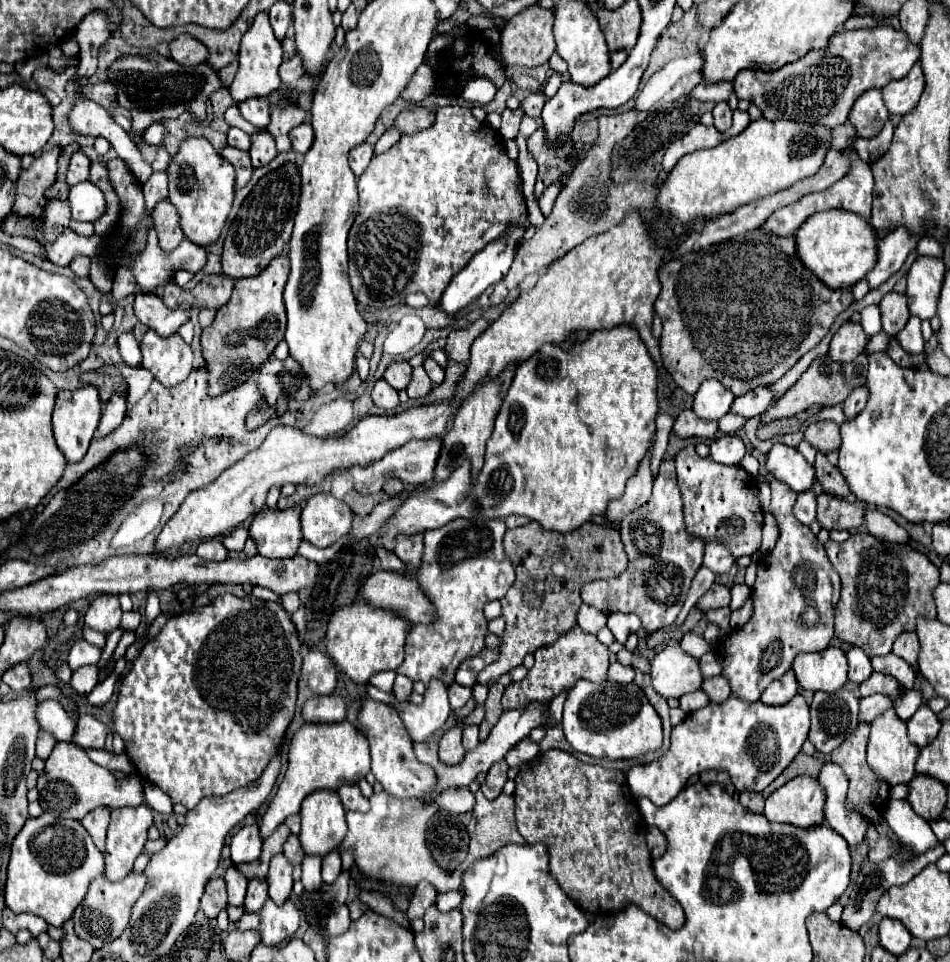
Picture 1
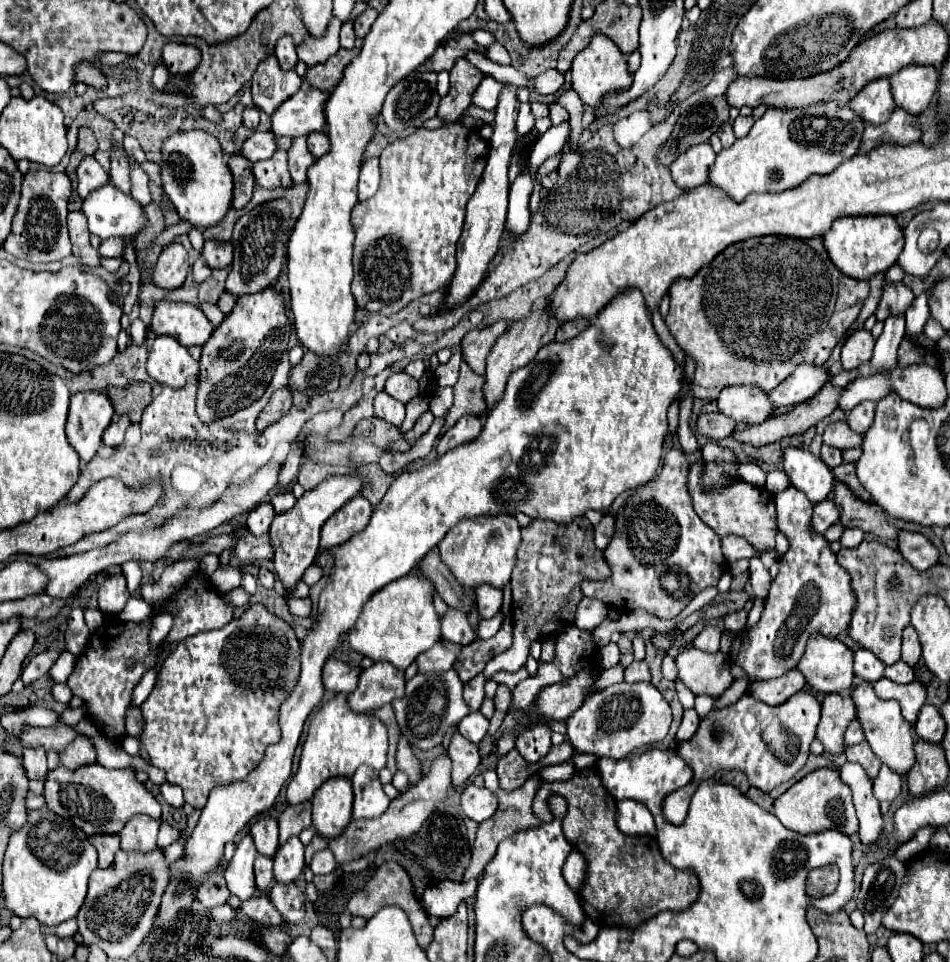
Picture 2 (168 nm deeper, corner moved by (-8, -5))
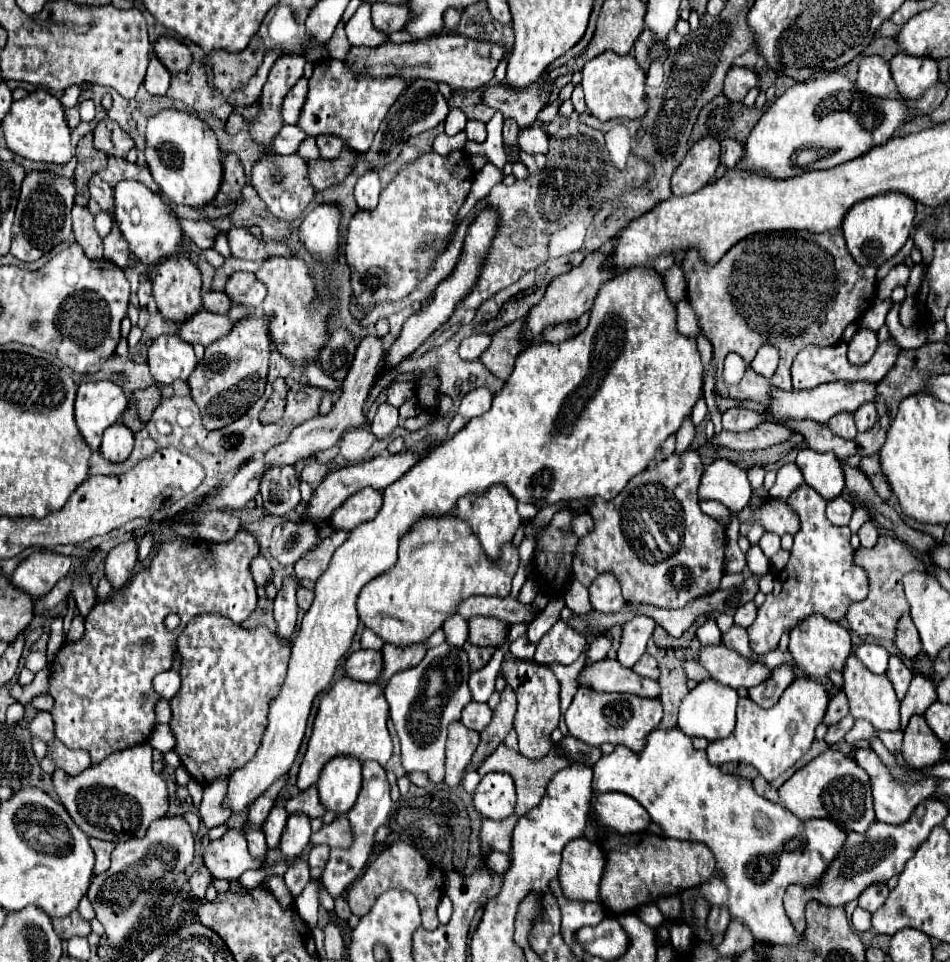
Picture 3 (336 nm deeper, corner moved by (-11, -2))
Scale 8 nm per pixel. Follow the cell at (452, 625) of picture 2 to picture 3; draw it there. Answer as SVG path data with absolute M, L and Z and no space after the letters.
M491 617L469 619L469 641L473 645L489 645L499 649L509 639L509 627L511 625Z

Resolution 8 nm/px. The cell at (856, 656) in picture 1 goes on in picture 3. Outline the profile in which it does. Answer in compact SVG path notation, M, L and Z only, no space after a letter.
M863 643L861 647L855 649L855 655L865 663L865 667L869 667L871 673L885 673L887 669L887 661L889 661L889 651L879 645L879 643Z

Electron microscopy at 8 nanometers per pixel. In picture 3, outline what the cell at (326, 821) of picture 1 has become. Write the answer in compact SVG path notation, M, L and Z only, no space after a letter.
M351 755L331 759L319 775L317 789L327 811L345 815L347 809L353 807L361 789L361 761Z

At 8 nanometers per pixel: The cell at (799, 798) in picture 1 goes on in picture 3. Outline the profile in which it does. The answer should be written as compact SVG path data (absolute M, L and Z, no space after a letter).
M827 749L805 767L801 767L789 781L779 787L781 803L793 811L799 819L831 819L843 831L867 831L875 821L875 809L871 803L871 781L869 775L855 763L853 757L843 755L837 749Z

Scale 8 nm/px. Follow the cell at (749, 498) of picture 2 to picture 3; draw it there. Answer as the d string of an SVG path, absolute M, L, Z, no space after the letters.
M769 499L769 503L763 503L761 509L751 511L749 507L745 507L739 513L739 521L759 521L765 531L777 533L777 535L795 535L799 531L799 515L785 503L779 499Z

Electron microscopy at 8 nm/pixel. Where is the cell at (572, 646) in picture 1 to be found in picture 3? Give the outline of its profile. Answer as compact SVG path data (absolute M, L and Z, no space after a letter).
M683 661L683 665L685 665L685 673L687 673L689 679L705 681L705 679L711 677L711 675L709 675L709 673L699 665L699 663L695 663L695 661Z

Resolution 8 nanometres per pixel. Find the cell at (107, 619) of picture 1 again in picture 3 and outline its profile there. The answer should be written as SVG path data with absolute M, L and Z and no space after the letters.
M129 537L127 541L113 547L105 559L105 575L109 577L113 589L123 587L131 579L135 565L137 565L137 541L135 537Z

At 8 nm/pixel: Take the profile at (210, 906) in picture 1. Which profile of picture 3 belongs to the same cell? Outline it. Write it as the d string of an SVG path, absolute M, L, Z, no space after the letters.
M199 867L195 869L195 873L189 877L189 887L191 887L191 893L195 897L205 897L205 889L209 885L209 881L213 881L213 875L205 869L205 867Z

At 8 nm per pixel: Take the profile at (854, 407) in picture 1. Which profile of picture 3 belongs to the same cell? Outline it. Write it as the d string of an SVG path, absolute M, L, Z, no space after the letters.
M871 401L863 403L853 415L855 415L855 425L857 425L859 431L871 429L871 427L875 425L875 421L877 421L877 409L875 409L875 403L871 403Z

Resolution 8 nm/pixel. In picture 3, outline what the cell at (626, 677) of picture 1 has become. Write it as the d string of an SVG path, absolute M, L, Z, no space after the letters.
M645 653L635 665L633 665L633 671L641 677L649 677L649 679L657 679L659 677L659 667L657 667L657 661L655 657L651 657L649 653Z

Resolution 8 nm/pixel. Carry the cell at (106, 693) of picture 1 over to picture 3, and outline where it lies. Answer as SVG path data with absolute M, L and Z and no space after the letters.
M47 711L37 713L37 717L35 717L33 721L27 723L27 729L29 729L31 737L37 735L37 737L41 737L45 743L51 741L51 739L55 737L55 731L53 731L53 719L51 719L51 715L49 715Z

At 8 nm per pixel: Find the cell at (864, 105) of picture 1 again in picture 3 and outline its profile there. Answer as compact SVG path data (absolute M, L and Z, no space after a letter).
M869 55L861 59L855 83L859 85L859 91L873 97L899 97L889 73L889 63L883 61L879 55Z

